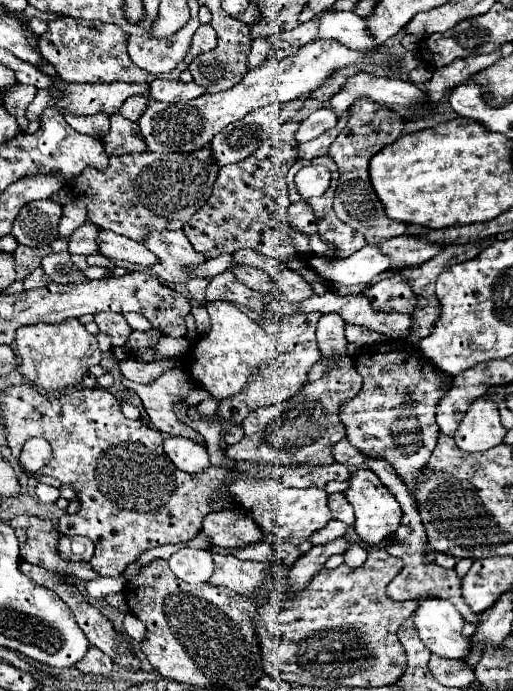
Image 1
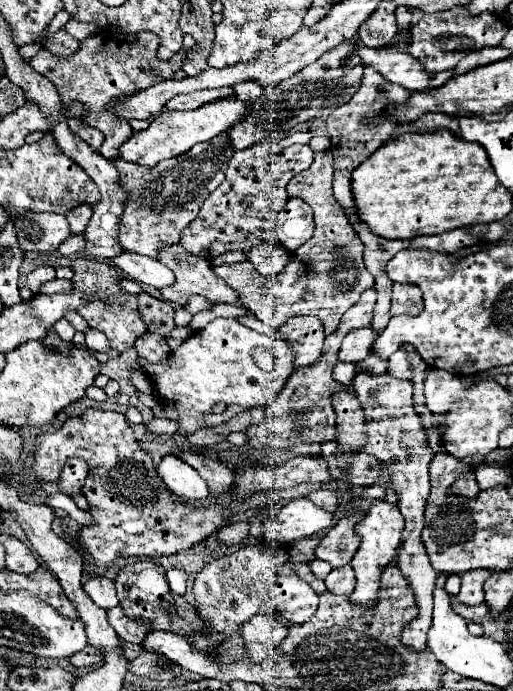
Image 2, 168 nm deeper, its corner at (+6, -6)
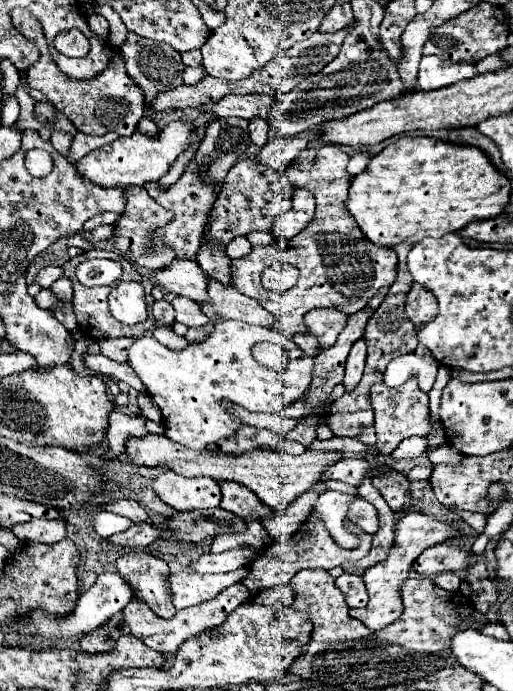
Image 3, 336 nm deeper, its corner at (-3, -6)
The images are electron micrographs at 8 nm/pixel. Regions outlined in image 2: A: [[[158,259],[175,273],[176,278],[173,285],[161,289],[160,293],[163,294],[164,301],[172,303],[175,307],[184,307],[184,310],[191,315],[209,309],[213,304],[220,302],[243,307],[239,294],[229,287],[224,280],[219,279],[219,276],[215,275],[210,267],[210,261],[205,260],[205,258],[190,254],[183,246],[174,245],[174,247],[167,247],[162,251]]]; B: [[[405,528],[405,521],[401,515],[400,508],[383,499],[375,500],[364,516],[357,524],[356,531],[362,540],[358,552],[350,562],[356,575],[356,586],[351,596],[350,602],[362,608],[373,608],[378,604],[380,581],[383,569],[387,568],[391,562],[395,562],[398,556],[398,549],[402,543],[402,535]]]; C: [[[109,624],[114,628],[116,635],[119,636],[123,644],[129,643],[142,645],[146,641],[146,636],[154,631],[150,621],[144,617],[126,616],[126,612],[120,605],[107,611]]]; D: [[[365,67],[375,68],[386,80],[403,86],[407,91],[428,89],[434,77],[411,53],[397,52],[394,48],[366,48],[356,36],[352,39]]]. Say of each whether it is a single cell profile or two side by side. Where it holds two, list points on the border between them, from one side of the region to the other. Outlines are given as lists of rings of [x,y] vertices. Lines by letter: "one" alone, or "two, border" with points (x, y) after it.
A: two, border (212, 304), (202, 296), (192, 296), (184, 306)
B: one
C: one
D: one

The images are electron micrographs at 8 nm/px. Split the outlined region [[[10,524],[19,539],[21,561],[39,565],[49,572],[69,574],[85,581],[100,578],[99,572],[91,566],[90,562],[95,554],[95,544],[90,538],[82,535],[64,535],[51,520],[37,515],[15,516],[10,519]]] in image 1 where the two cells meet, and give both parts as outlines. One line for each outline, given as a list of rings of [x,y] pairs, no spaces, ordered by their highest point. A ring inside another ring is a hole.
[[[19,515],[10,519],[10,524],[19,539],[21,561],[39,565],[49,572],[60,575],[69,574],[85,581],[100,578],[99,572],[91,566],[90,561],[71,561],[62,558],[59,554],[59,540],[64,534],[59,532],[58,527],[55,527],[51,520],[40,518],[37,515]]]
[[[64,535],[59,540],[59,554],[71,561],[91,561],[95,554],[95,544],[82,535]]]

